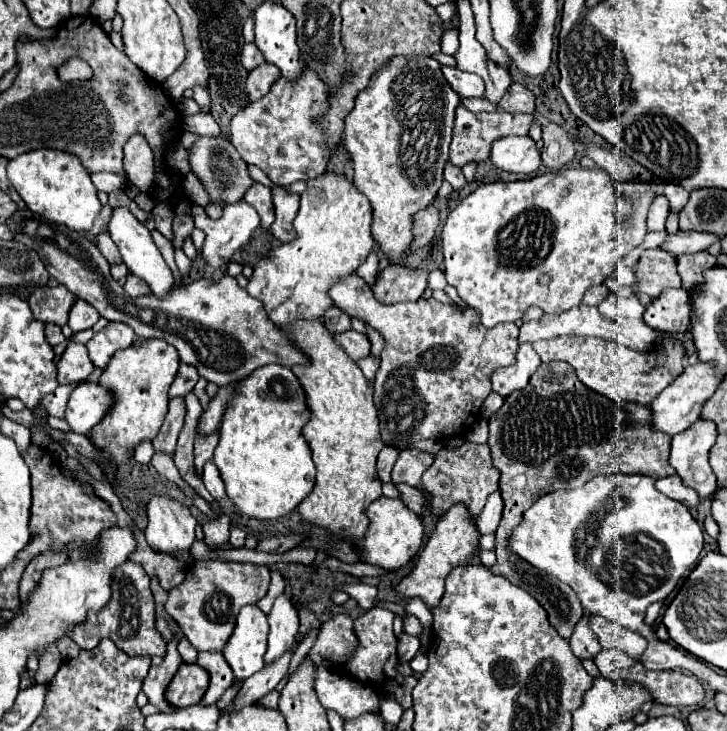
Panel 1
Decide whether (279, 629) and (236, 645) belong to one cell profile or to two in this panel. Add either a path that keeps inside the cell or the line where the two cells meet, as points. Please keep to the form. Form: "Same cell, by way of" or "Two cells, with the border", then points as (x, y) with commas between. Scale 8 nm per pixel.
Two cells, with the border (265, 664), (267, 638), (269, 633), (267, 615)

